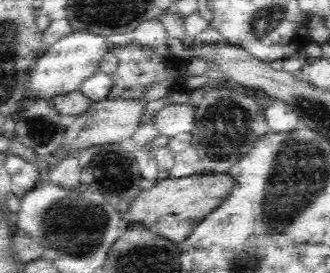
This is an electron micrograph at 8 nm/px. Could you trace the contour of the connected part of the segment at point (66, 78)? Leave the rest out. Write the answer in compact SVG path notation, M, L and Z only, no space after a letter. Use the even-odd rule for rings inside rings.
M73 31L45 48L45 53L37 60L32 70L29 72L27 82L27 95L31 97L29 92L37 92L38 98L52 99L58 95L65 95L67 92L79 90L79 86L99 71L102 58L112 53L114 46L108 42L105 36L98 33L90 33L84 31Z

